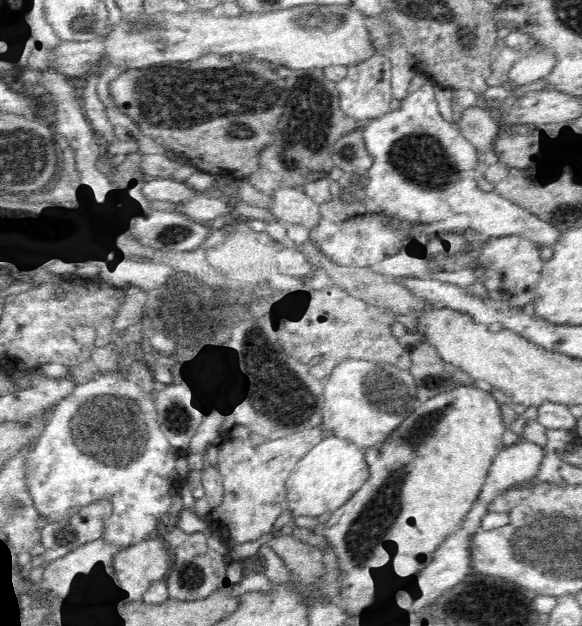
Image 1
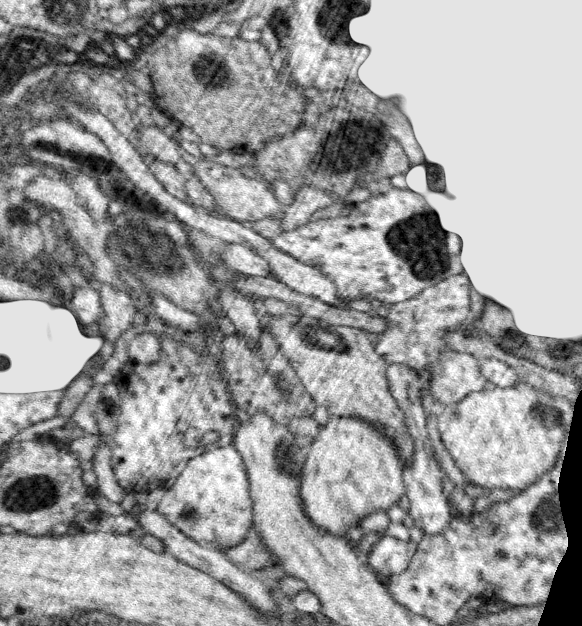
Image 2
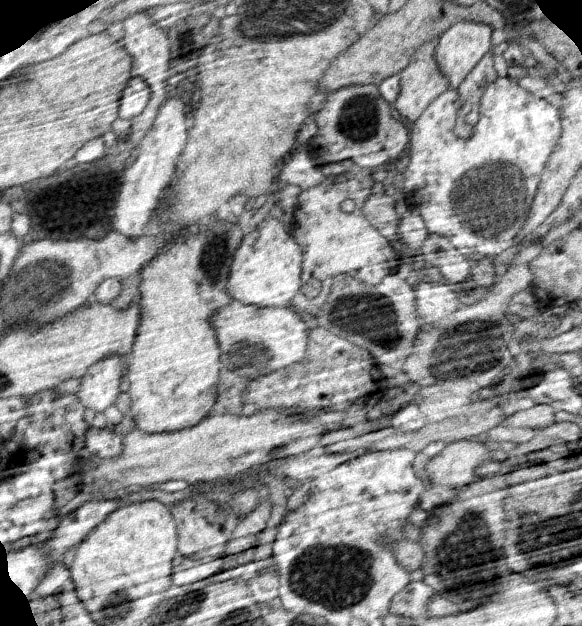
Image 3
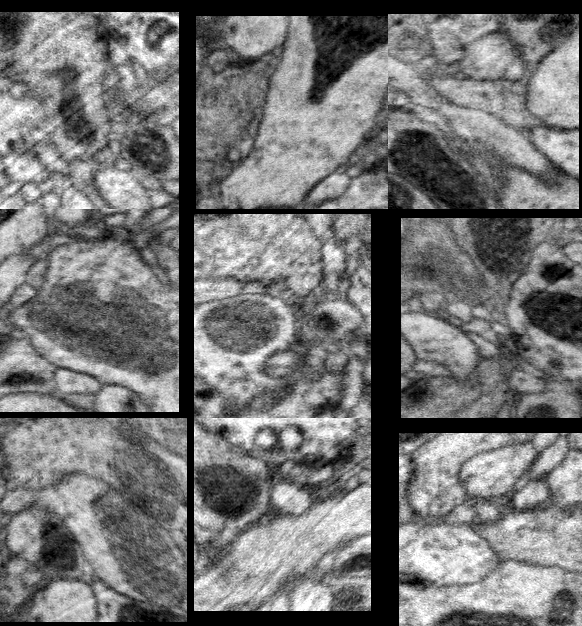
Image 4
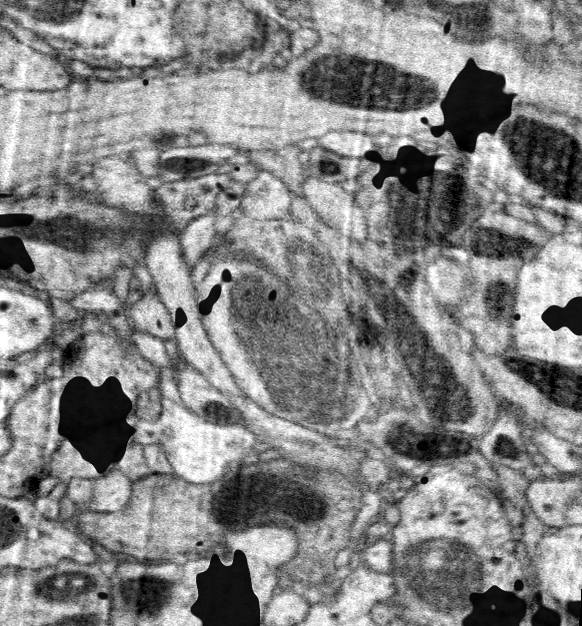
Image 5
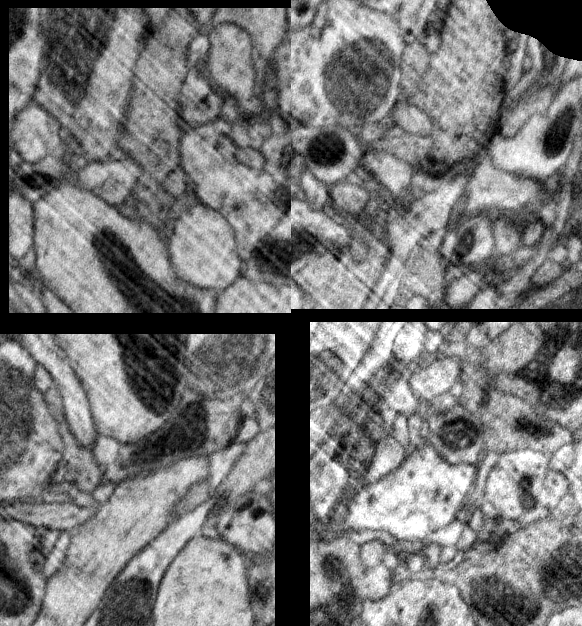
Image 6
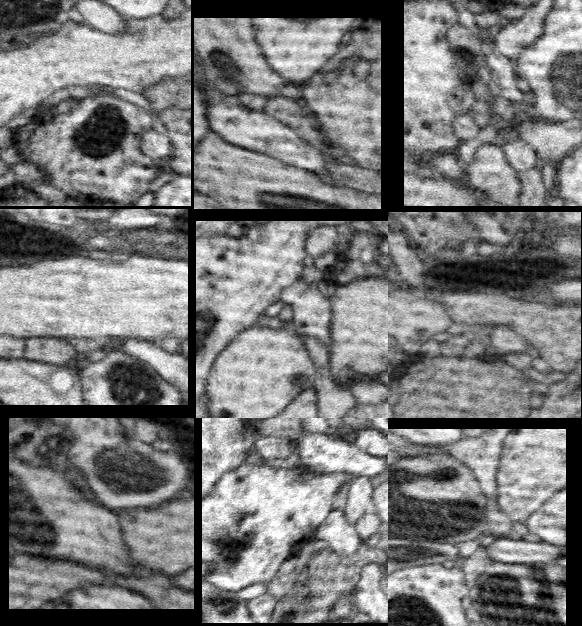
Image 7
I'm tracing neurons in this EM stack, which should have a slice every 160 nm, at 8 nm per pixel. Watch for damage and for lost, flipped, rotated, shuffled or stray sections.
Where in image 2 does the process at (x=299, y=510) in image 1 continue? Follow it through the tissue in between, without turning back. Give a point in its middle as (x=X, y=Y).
(x=209, y=498)

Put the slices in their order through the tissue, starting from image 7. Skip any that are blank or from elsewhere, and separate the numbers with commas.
7, 2, 3, 1, 6, 4, 5

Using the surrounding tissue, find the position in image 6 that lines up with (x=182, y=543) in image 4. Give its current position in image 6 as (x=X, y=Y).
(x=239, y=412)

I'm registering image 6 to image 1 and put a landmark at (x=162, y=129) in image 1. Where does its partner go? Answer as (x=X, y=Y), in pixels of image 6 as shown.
(x=572, y=285)

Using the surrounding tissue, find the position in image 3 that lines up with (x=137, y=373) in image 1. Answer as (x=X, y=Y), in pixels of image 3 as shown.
(x=493, y=268)

